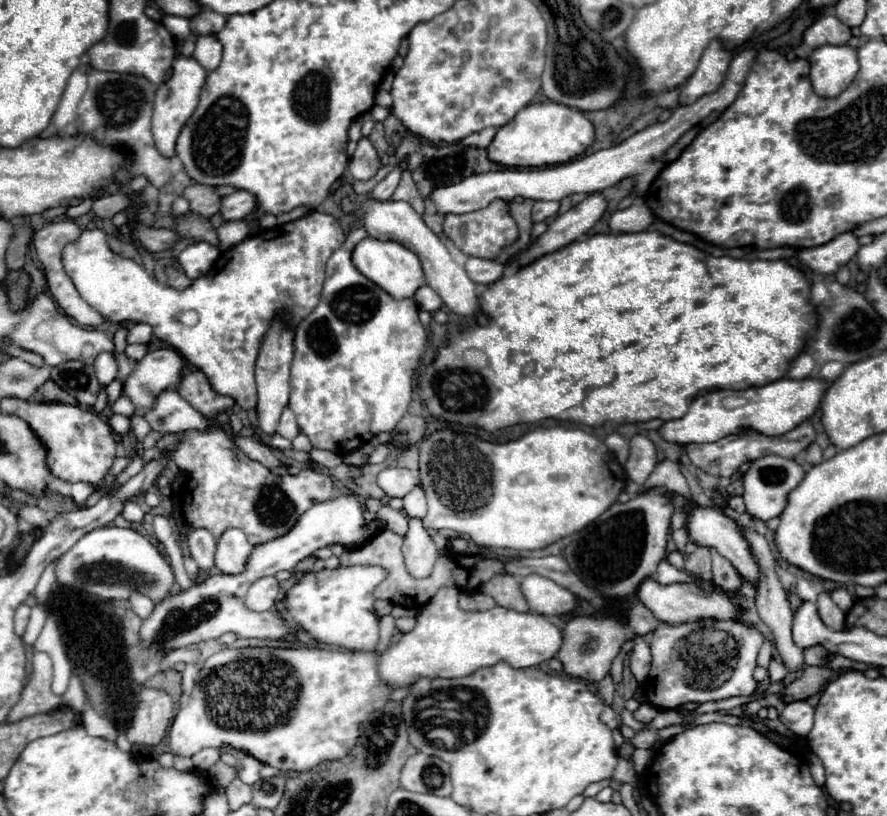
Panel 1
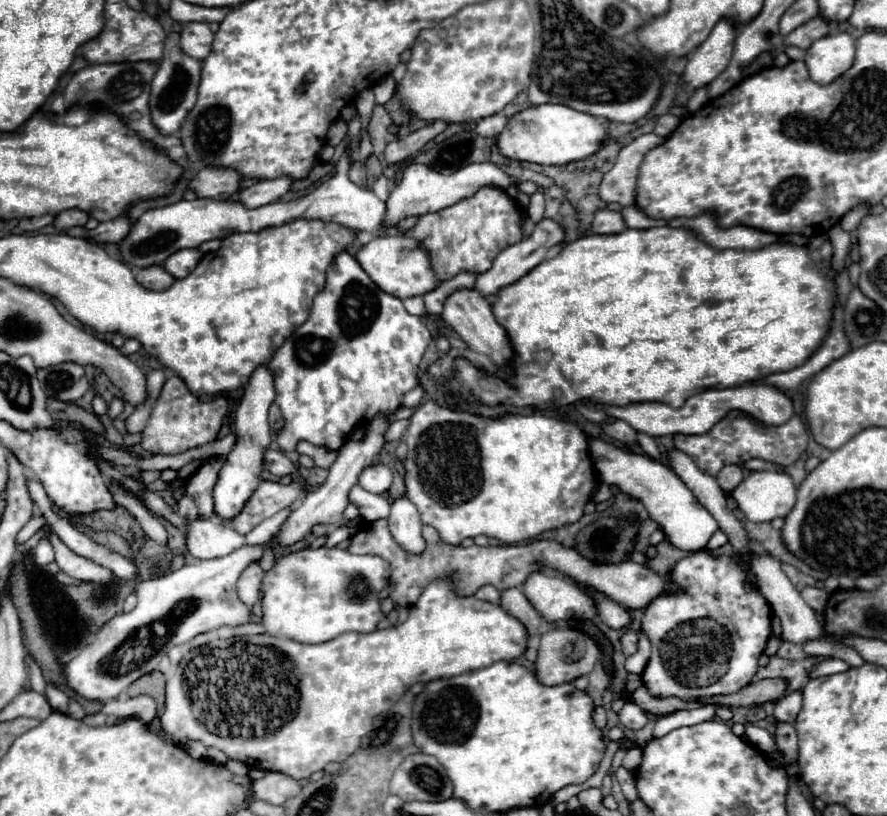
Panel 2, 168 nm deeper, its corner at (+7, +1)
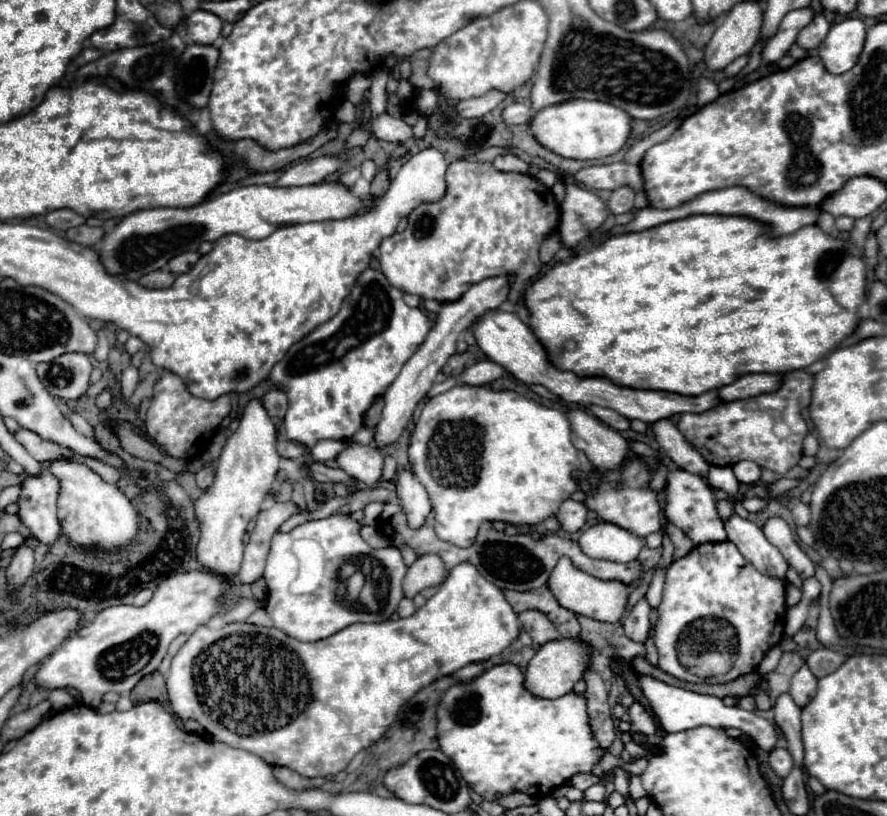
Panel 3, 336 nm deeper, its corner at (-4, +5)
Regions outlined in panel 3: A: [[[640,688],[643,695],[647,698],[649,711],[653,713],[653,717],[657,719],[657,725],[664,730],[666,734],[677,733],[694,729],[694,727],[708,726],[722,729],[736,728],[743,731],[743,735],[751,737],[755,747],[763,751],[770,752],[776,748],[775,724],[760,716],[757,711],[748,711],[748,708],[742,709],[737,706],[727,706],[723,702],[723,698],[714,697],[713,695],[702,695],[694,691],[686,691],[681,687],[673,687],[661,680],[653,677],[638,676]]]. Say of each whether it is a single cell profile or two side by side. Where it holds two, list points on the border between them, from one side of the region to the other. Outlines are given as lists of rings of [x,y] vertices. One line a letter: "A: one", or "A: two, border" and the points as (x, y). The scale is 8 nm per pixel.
A: one

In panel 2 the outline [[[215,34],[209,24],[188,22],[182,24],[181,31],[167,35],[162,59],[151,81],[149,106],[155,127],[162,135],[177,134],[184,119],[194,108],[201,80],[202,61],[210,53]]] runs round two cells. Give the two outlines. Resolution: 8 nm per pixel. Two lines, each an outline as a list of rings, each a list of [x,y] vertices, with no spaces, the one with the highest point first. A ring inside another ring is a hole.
[[[197,21],[183,23],[179,32],[179,46],[186,55],[202,62],[211,51],[214,36],[208,23]]]
[[[179,33],[167,35],[162,59],[158,62],[158,70],[151,81],[149,106],[155,127],[162,135],[177,134],[184,119],[194,108],[201,80],[202,62],[186,55],[179,46]]]

